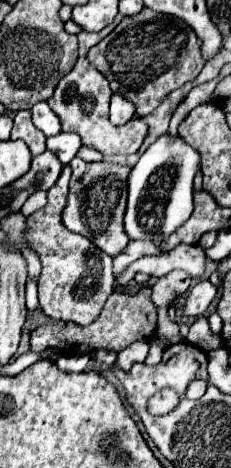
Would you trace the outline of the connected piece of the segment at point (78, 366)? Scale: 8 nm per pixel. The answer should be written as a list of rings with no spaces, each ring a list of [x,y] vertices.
[[[70,354],[70,356],[60,356],[56,360],[56,366],[62,372],[82,372],[86,370],[88,360],[90,360],[90,354]]]

